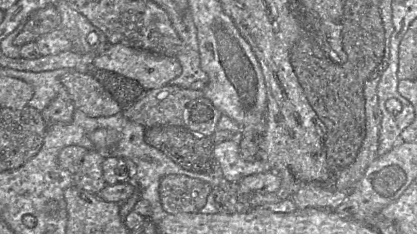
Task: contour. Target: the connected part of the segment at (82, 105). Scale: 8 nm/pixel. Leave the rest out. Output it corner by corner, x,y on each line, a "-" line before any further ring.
71,72
61,77
75,110
88,117
109,117
122,112
121,106
91,73

